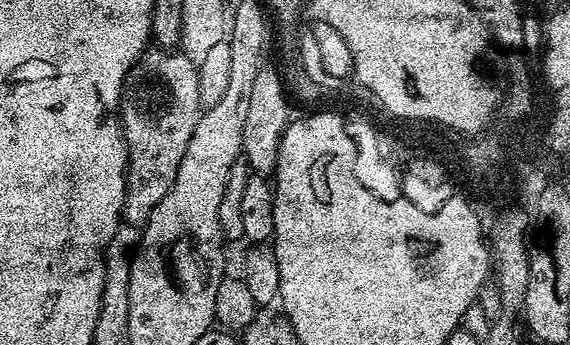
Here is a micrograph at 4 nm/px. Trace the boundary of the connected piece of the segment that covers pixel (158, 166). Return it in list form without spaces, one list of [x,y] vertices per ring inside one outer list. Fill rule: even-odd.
[[[153,47],[141,54],[137,64],[130,69],[125,79],[119,106],[121,133],[125,136],[125,149],[129,153],[125,170],[125,205],[121,208],[124,224],[145,226],[149,222],[151,211],[159,207],[159,199],[163,199],[163,195],[171,191],[171,183],[175,183],[183,151],[187,151],[187,143],[191,143],[191,135],[195,135],[195,123],[199,123],[203,112],[199,99],[197,70],[198,66],[193,65],[184,53]]]

